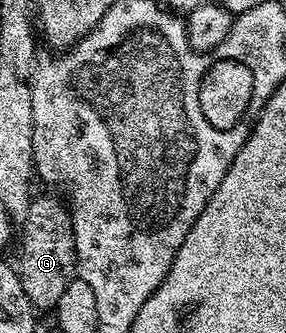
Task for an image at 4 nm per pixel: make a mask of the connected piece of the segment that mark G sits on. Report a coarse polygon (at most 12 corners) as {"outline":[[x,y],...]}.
{"outline":[[31,197],[18,279],[53,311],[78,273],[67,203]]}

